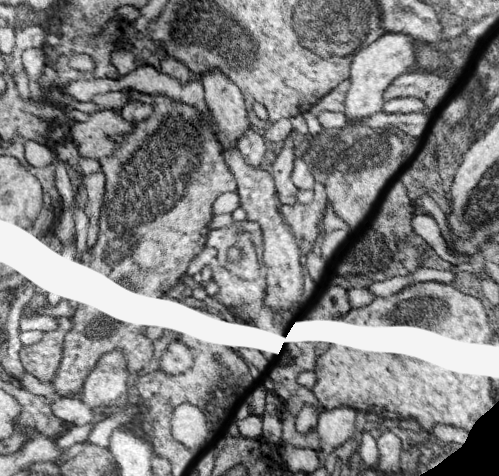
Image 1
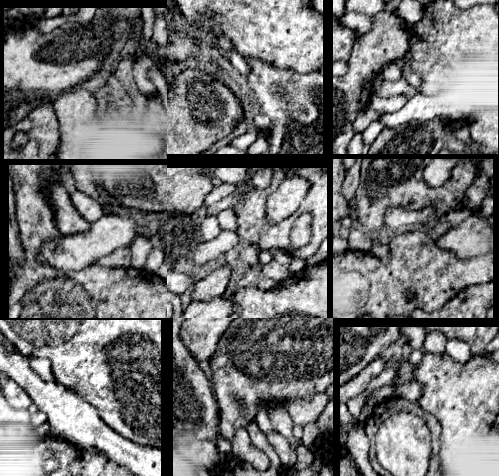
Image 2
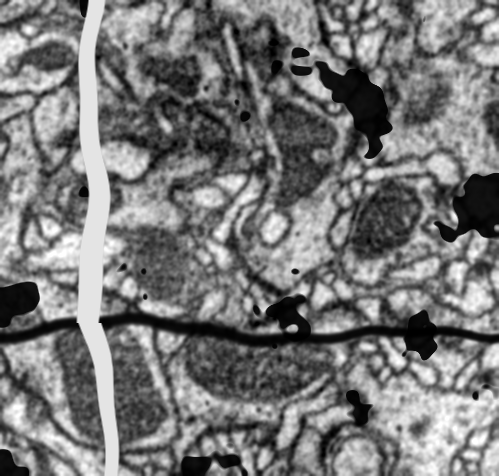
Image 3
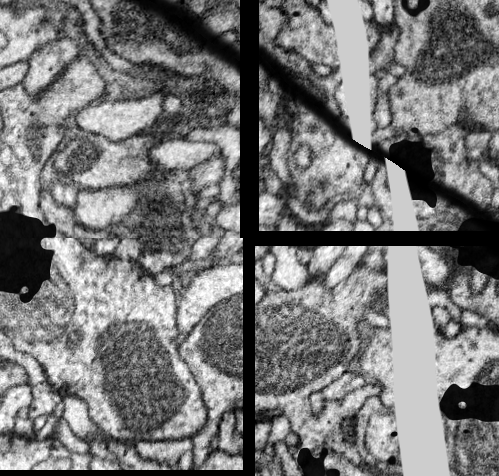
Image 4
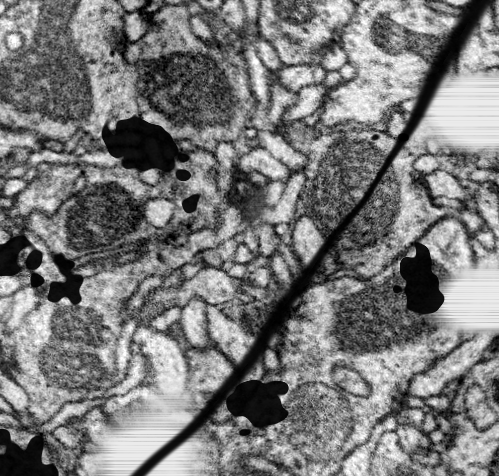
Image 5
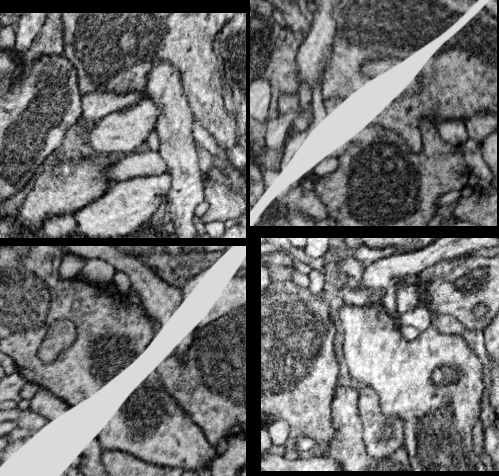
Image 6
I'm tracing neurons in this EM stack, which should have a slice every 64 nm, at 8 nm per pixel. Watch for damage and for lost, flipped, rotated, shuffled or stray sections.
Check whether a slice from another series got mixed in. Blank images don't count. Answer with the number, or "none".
none

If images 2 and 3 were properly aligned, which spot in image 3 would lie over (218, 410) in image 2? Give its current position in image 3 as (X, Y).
(171, 414)

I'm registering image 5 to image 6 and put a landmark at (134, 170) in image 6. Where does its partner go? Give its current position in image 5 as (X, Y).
(199, 337)

